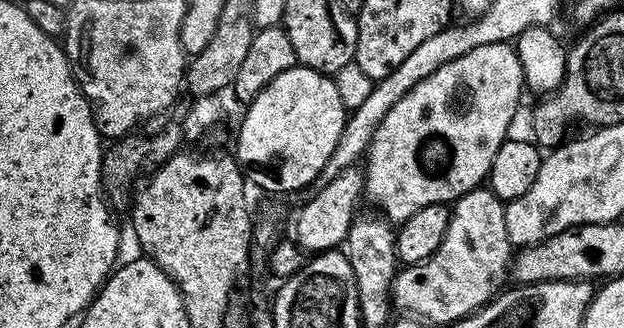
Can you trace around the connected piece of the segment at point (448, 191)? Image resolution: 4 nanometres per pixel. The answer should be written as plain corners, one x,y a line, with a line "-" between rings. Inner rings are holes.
511,43
481,45
478,49
469,49
469,53
457,57
437,69
433,69
433,73
429,73
424,79
417,81
417,85
413,85
409,89
409,93
405,93
385,113
383,120
375,126
375,132
371,137
371,143
367,146
367,154
365,156
367,167
365,166
365,170
363,171
363,195
365,196
366,202
368,199
375,206
372,208
378,209
391,220
392,224
398,225
405,222
409,217
413,217
413,213
417,213
420,209
425,209
425,205
437,205
438,203
451,205
465,193
475,190
476,187
480,186
490,176
493,157
497,157
497,149
501,149
503,142
509,138
510,131
507,130
510,129
511,122
515,119
515,110
519,107
519,98
522,95
525,95
523,66

